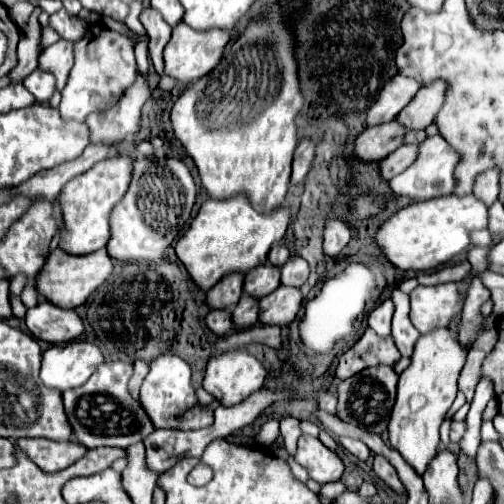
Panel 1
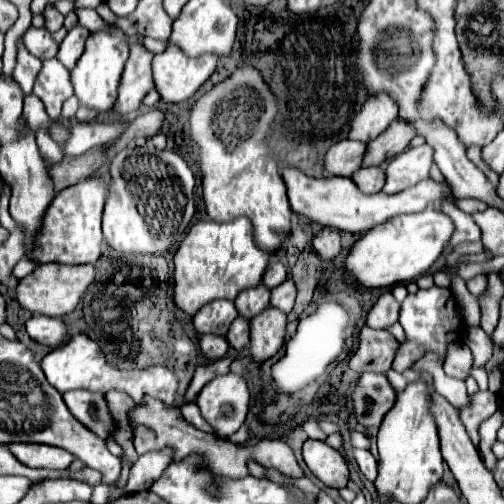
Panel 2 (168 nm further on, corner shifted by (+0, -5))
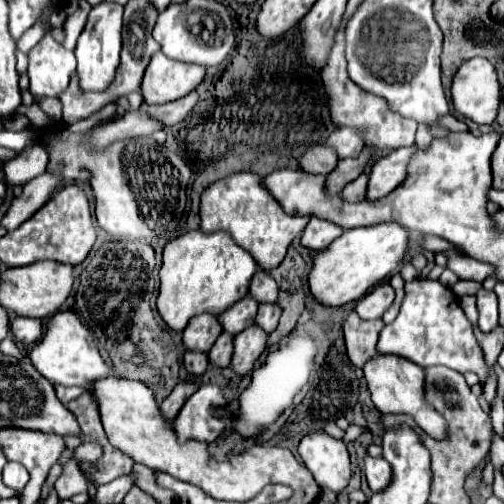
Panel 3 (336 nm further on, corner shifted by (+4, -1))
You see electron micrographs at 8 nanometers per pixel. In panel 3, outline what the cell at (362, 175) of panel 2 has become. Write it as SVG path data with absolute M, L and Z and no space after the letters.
M361 174L357 180L349 182L345 188L343 188L343 198L349 200L349 202L359 202L365 198L367 194L367 182L369 182L369 176L367 174Z

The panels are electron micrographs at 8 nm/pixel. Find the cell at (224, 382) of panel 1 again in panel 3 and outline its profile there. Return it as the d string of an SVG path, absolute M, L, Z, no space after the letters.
M203 384L181 408L177 420L175 420L175 430L179 440L205 440L213 442L223 430L225 430L225 420L222 414L229 406L225 392L217 384Z

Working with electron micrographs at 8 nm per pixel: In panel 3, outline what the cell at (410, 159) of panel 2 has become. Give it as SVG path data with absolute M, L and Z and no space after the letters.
M409 146L409 148L397 148L375 160L369 174L367 198L369 200L383 198L389 192L393 192L399 184L403 184L403 180L409 174L409 162L413 154L415 154L415 146Z

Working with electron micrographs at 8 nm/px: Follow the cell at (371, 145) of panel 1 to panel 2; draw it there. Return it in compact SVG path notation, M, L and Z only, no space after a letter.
M341 140L333 144L325 154L325 172L331 176L351 176L355 170L361 168L365 148L367 146L363 142L353 140Z

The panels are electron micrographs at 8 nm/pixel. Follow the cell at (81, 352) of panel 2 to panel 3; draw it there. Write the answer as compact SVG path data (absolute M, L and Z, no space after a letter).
M57 312L49 320L43 340L31 350L29 358L31 358L33 366L51 384L59 384L59 386L81 386L85 390L91 390L93 384L101 378L107 378L107 376L121 378L111 366L105 364L105 360L101 358L101 354L95 346L91 332L81 324L81 320L75 312Z

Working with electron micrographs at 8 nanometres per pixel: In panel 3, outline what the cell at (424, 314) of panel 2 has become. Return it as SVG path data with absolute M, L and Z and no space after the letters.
M415 278L413 282L405 284L405 296L399 314L379 334L377 348L381 354L401 356L423 368L443 364L461 374L471 370L479 376L481 382L485 382L487 378L487 366L483 360L483 352L473 336L471 322L463 314L453 290L443 286L439 280Z

